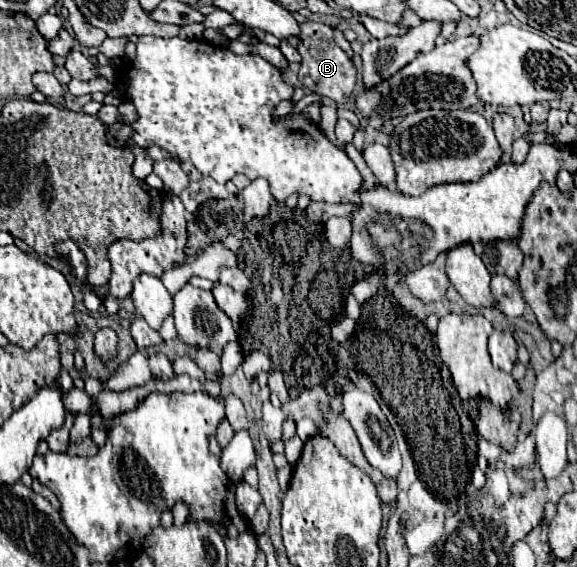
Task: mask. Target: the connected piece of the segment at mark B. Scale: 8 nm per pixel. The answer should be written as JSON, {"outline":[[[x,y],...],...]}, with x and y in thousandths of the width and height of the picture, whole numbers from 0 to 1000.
{"outline":[[[529,37],[522,41],[522,62],[518,62],[518,97],[522,104],[522,118],[518,118],[518,143],[539,157],[549,168],[570,171],[584,182],[601,182],[601,175],[608,171],[612,157],[615,157],[615,115],[608,108],[608,101],[577,72],[577,51],[563,41],[546,41],[546,37]]]}

